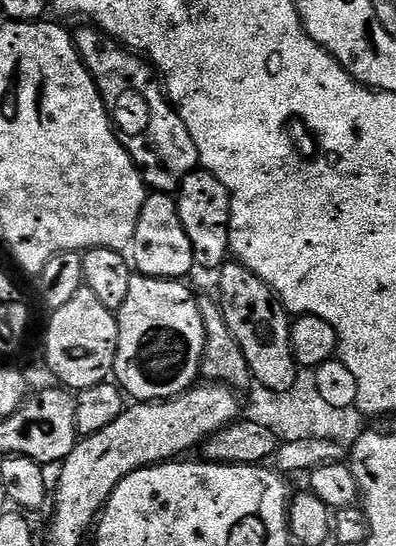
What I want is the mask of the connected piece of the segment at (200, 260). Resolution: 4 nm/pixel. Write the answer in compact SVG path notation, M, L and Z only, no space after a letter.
M195 170L184 178L176 193L178 217L192 242L195 265L201 268L221 269L227 263L230 251L230 195L222 183L211 172Z

